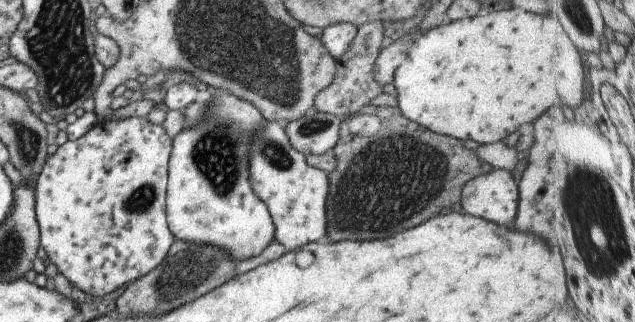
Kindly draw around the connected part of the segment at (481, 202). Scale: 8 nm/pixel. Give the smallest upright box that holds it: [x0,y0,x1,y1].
[459,168,519,227]

